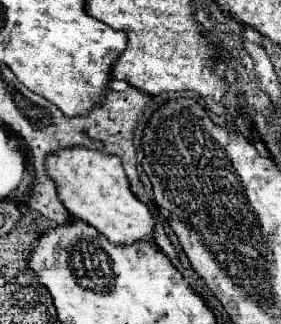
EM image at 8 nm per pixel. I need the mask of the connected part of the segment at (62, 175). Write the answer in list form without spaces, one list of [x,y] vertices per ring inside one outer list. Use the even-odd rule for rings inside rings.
[[[82,147],[64,149],[64,153],[54,153],[48,157],[48,175],[56,181],[58,197],[64,203],[64,207],[70,211],[70,215],[92,225],[110,243],[132,245],[138,241],[154,241],[154,217],[152,217],[150,209],[140,199],[136,199],[136,195],[130,191],[130,183],[128,183],[124,169],[122,169],[120,157],[94,153],[94,151],[88,151]]]

